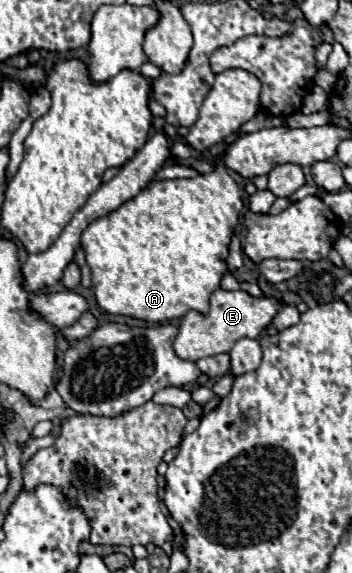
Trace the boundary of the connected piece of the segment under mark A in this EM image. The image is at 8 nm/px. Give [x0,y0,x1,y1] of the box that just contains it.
[81,169,244,323]

